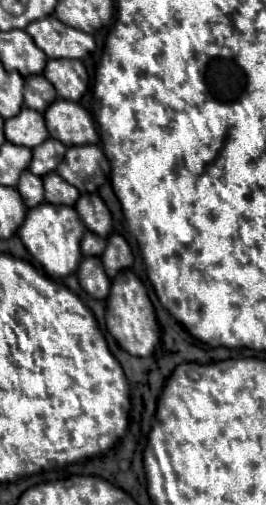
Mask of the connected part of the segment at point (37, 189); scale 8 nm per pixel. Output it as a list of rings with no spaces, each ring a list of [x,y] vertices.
[[[25,170],[25,174],[21,174],[17,190],[21,190],[21,196],[25,198],[27,208],[39,206],[43,202],[43,182],[39,176],[31,174],[29,170]]]

